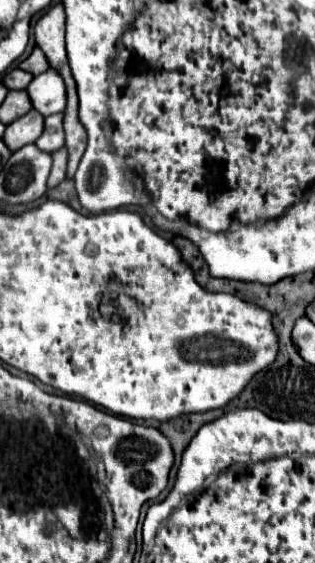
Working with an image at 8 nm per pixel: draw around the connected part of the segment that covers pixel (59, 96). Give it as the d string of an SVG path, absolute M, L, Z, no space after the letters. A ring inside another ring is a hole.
M47 69L45 73L37 75L29 83L27 93L33 101L33 107L45 117L63 111L67 105L67 101L65 101L67 93L65 93L63 77L59 77L59 73L55 73L55 69Z

